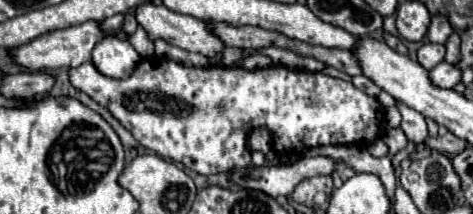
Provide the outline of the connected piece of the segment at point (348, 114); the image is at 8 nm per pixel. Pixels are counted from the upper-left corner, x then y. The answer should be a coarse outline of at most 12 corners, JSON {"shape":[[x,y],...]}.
{"shape":[[92,63],[76,89],[140,145],[200,173],[278,153],[368,147],[384,107],[282,65]]}

